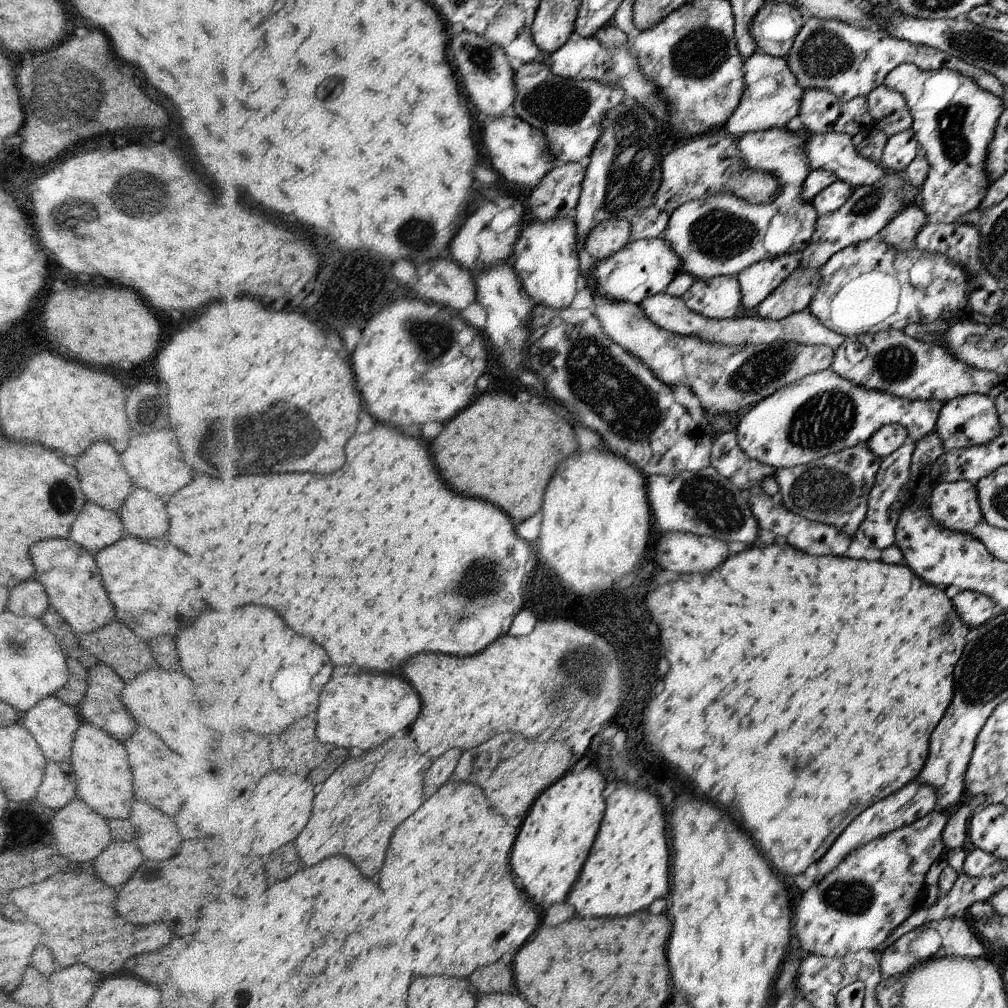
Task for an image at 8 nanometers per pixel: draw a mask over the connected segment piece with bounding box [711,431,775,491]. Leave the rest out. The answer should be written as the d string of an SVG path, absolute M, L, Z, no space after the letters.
M734 431L724 432L714 440L711 467L744 491L756 483L762 484L764 478L775 472L771 467L762 465L746 455L740 449Z

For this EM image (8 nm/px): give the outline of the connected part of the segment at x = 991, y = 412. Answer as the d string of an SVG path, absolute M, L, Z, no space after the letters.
M979 393L958 396L943 404L935 432L943 438L945 450L960 449L975 445L984 445L1001 434L995 403L988 396Z

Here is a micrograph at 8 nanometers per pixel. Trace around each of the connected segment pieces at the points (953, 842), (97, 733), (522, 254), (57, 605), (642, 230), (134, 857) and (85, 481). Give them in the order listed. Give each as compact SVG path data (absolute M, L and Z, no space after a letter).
M975 795L970 797L966 804L962 804L955 815L952 816L952 824L948 824L948 832L944 832L944 840L948 840L949 850L962 848L968 845L967 825L970 818L985 804L987 796Z
M82 722L76 730L68 762L79 781L77 798L106 819L129 819L136 799L128 754L122 743L94 724Z
M572 215L543 222L526 218L525 228L517 239L512 268L523 288L536 305L564 311L572 304L582 287L579 243Z
M48 539L30 547L34 577L44 585L51 610L57 611L78 635L92 633L111 624L115 618L114 603L104 588L95 555L74 540Z
M655 206L637 213L631 221L631 241L663 236L670 224L670 219L670 214Z
M112 841L92 861L97 878L116 890L132 879L143 862L140 850L134 841Z
M99 440L93 442L80 456L77 457L75 467L78 469L80 488L84 492L87 503L94 503L108 510L108 512L118 512L128 494L134 488L132 479L128 472L120 464L119 453L112 444Z

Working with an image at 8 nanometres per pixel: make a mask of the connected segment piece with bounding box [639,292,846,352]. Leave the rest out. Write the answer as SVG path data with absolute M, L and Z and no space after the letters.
M666 292L644 299L639 305L647 318L663 330L676 333L682 337L697 337L701 341L714 344L716 346L741 346L750 344L753 346L764 345L775 342L792 342L798 345L823 345L828 346L834 352L845 342L846 338L829 330L814 317L810 311L801 311L791 314L787 319L772 321L758 318L730 318L730 319L706 319L704 316L688 309L685 301L680 297L670 296Z

